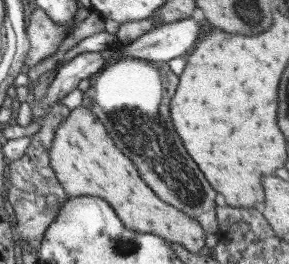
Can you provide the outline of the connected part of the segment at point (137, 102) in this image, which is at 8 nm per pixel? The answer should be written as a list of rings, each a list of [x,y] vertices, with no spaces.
[[[133,57],[119,58],[105,64],[97,72],[96,78],[95,74],[91,75],[89,87],[85,91],[81,91],[80,105],[83,108],[89,108],[97,117],[99,123],[109,134],[114,146],[134,164],[134,168],[139,172],[144,183],[163,203],[173,206],[179,212],[196,220],[200,227],[203,227],[205,233],[213,234],[218,230],[218,224],[215,220],[216,205],[214,204],[216,193],[205,182],[205,178],[201,176],[197,166],[191,162],[191,158],[185,154],[185,150],[179,142],[179,136],[173,132],[173,126],[169,122],[168,104],[171,94],[175,90],[175,82],[177,82],[177,80],[173,80],[172,76],[173,73],[161,80],[159,71],[151,63]]]

